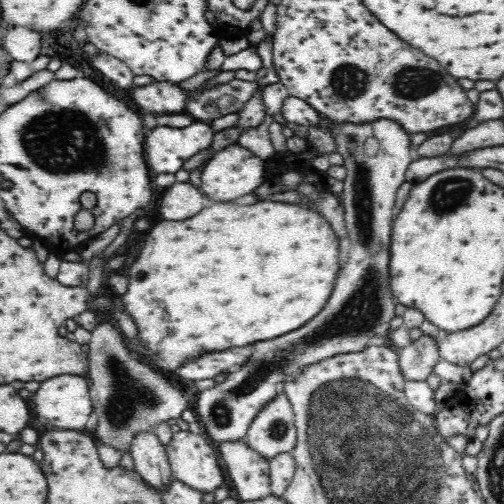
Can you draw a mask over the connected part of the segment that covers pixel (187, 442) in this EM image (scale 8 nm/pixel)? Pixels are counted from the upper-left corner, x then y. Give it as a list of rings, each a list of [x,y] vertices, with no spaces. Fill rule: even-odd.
[[[180,431],[174,433],[172,442],[165,446],[167,457],[170,463],[170,468],[173,472],[173,477],[178,482],[189,486],[192,490],[199,494],[214,494],[216,490],[224,488],[226,478],[224,472],[218,463],[218,454],[216,450],[210,446],[204,434],[194,434],[190,431]]]

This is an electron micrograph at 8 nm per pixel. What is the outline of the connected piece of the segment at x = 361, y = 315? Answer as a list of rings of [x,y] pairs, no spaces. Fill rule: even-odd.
[[[379,121],[368,125],[331,125],[333,134],[337,136],[339,154],[344,157],[344,168],[347,175],[343,180],[342,206],[346,214],[346,260],[342,266],[342,272],[338,274],[336,288],[326,304],[326,308],[314,316],[308,324],[302,328],[278,336],[272,340],[255,342],[250,345],[250,356],[241,364],[240,370],[234,374],[226,374],[225,379],[213,388],[198,394],[197,418],[209,437],[216,441],[245,439],[246,432],[256,418],[258,412],[262,412],[270,402],[278,398],[282,392],[280,388],[284,382],[294,382],[312,364],[324,362],[334,356],[342,354],[358,354],[370,348],[372,340],[390,340],[392,320],[396,318],[396,304],[398,299],[392,293],[390,285],[390,246],[392,246],[392,226],[394,216],[394,204],[396,204],[396,192],[405,182],[405,174],[409,165],[414,160],[411,148],[410,135],[406,135],[402,128],[390,121]]]

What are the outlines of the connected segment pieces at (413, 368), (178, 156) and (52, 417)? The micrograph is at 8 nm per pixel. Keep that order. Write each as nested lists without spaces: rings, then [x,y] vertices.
[[[428,334],[397,351],[401,373],[406,380],[426,381],[434,373],[434,368],[441,359],[439,342],[436,341],[436,337]]]
[[[196,121],[186,128],[154,128],[144,142],[147,164],[157,173],[174,173],[186,160],[208,148],[214,131],[210,124]]]
[[[63,375],[46,380],[31,398],[34,398],[34,406],[40,418],[46,418],[48,424],[60,430],[84,432],[94,410],[93,394],[86,376]]]

